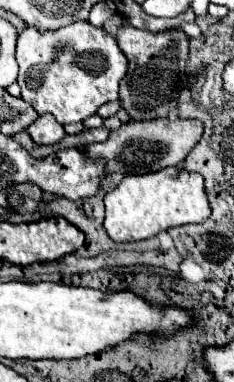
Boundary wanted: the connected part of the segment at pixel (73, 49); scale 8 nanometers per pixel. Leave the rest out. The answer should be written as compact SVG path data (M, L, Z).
M74 22L68 26L62 26L60 30L46 30L40 32L34 26L26 26L16 44L16 62L20 66L18 72L18 84L22 88L24 102L32 104L32 108L38 114L52 114L60 124L70 122L82 122L88 116L96 114L98 108L106 102L118 100L118 86L120 80L126 76L128 60L120 46L116 44L116 38L110 36L104 28L96 28L90 22Z

